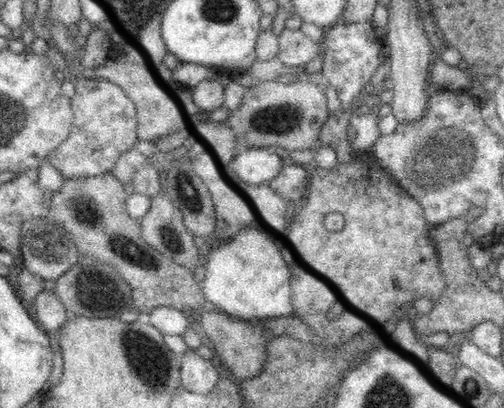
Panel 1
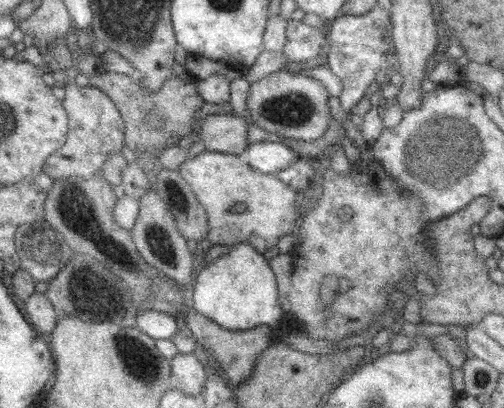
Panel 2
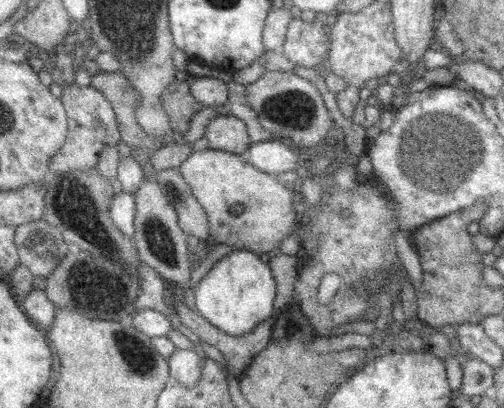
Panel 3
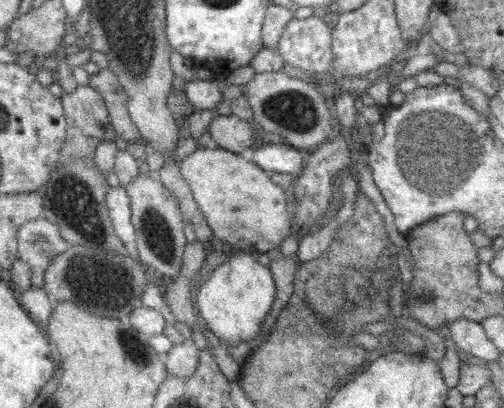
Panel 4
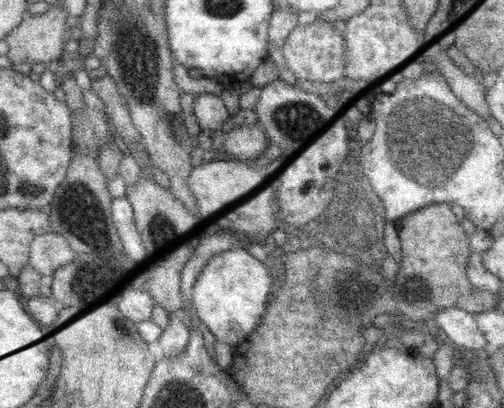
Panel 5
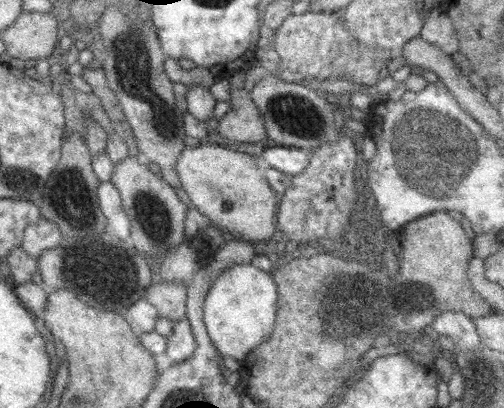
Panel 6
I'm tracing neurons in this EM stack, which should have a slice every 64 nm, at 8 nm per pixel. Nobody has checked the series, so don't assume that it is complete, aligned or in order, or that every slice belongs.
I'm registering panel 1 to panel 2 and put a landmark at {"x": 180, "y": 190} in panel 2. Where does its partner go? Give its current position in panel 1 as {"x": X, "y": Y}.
{"x": 190, "y": 181}

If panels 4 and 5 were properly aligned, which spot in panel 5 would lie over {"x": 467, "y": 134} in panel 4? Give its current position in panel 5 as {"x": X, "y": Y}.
{"x": 460, "y": 123}

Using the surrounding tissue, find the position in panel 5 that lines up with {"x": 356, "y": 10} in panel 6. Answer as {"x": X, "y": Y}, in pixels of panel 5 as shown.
{"x": 361, "y": 18}

